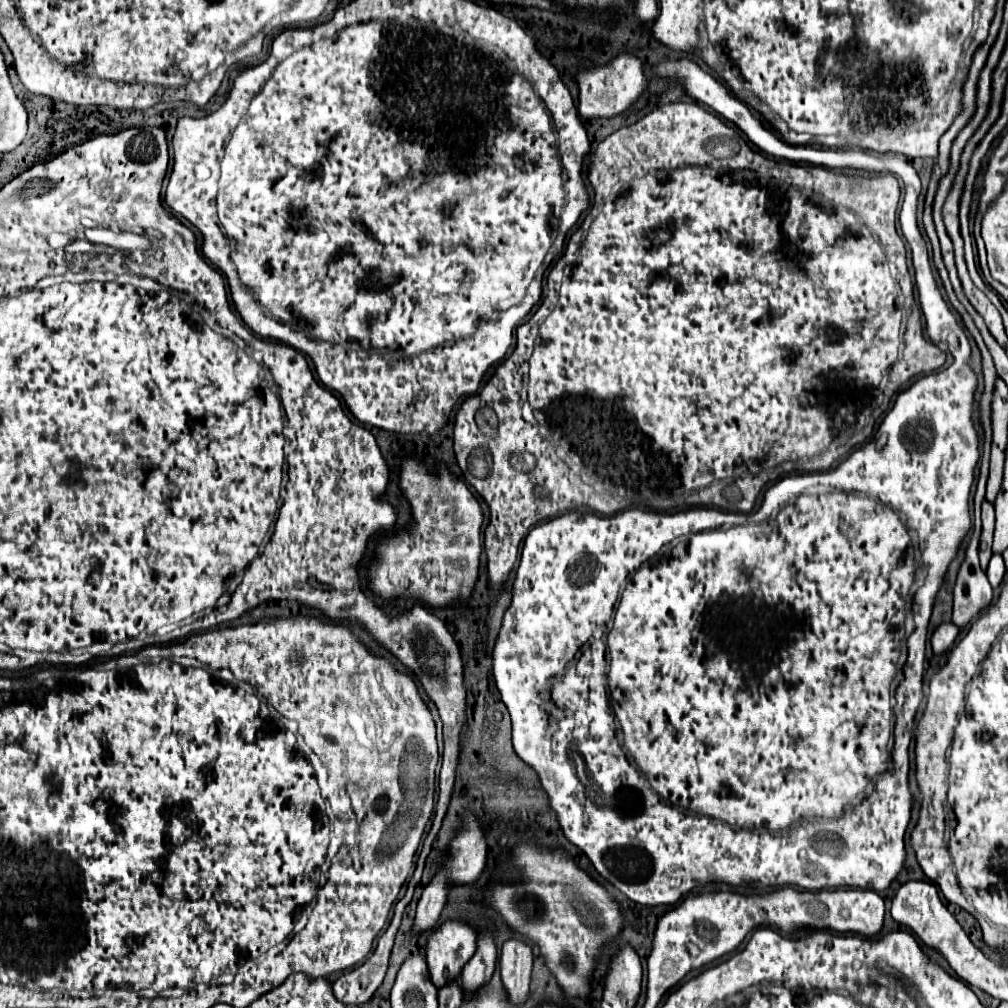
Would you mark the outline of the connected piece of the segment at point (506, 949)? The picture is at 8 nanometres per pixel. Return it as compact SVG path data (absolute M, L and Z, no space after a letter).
M510 938L504 942L500 954L500 972L504 988L510 992L510 1000L514 1000L516 1004L528 998L532 960L532 948L524 940Z

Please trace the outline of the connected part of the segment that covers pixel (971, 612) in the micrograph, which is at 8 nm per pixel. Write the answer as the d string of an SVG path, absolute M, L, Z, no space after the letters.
M978 530L970 534L970 542L966 548L964 564L958 570L956 588L954 588L954 616L952 622L956 626L966 626L982 608L992 602L992 586L988 576L982 572L978 564Z

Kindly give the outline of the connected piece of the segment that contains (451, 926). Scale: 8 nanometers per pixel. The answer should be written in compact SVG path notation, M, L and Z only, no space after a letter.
M446 920L432 930L426 942L426 962L434 986L442 988L446 980L454 980L454 976L460 974L462 964L474 954L474 948L476 930L464 920Z

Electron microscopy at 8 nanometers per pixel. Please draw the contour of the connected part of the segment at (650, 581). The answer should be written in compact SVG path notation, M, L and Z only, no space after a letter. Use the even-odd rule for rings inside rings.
M678 60L678 62L664 62L664 64L658 64L656 66L656 72L660 74L660 76L666 76L666 78L674 78L674 80L678 80L682 86L684 86L684 90L686 90L686 94L688 96L692 96L694 100L698 100L698 102L702 102L702 104L706 104L708 108L712 108L716 114L720 114L722 118L726 118L726 120L730 120L730 122L734 122L748 138L750 138L750 142L752 144L756 144L762 152L766 152L768 156L774 156L774 158L780 158L780 160L788 160L788 162L808 162L808 164L816 164L816 166L828 166L828 168L856 168L856 170L870 170L870 172L892 172L892 174L896 174L896 176L900 176L902 180L904 180L904 202L902 202L902 210L900 210L900 226L902 226L902 234L904 234L904 238L908 240L908 244L910 244L910 248L912 248L912 262L914 262L914 270L916 270L916 288L918 288L918 300L920 300L920 308L922 308L922 312L924 312L924 318L926 318L926 332L928 332L928 338L934 342L934 344L944 344L946 348L948 348L948 352L952 354L952 358L954 358L954 362L944 370L944 372L938 372L938 374L930 374L930 376L922 376L918 382L914 382L910 388L906 388L904 392L900 392L898 394L898 398L896 398L896 402L894 402L894 408L886 414L886 418L882 420L882 424L880 424L880 428L878 428L878 434L864 446L864 448L860 448L860 450L856 450L856 452L852 452L850 456L848 456L848 460L844 460L836 470L830 470L830 472L815 472L815 473L803 473L803 474L789 474L786 477L779 480L775 483L772 488L768 488L766 490L766 494L764 494L764 500L762 500L762 504L760 504L760 508L756 510L756 512L752 512L752 514L728 514L728 512L720 512L720 510L714 510L714 508L696 508L696 510L686 510L686 512L678 512L678 514L656 514L656 512L644 512L644 510L626 510L626 512L618 512L618 514L614 514L614 516L596 516L596 514L578 514L578 512L568 512L568 514L564 514L564 516L558 516L558 518L552 518L550 522L546 522L546 524L540 524L540 526L536 526L528 536L526 536L526 540L524 540L524 550L522 550L522 558L520 558L520 568L518 568L518 574L516 574L516 582L514 582L514 590L512 590L512 604L510 604L510 608L506 610L506 614L504 614L504 622L502 622L502 630L500 630L500 634L498 634L498 640L496 640L496 646L494 646L494 680L496 680L496 686L498 686L498 690L500 690L500 696L502 696L502 702L506 704L506 708L510 710L510 716L512 716L512 745L514 750L516 750L516 754L520 756L520 760L522 762L526 762L530 768L534 768L536 770L536 774L538 774L538 778L540 778L540 784L542 784L542 788L544 788L544 792L546 792L546 796L548 796L548 800L550 800L550 808L554 810L554 814L556 814L556 818L558 818L558 824L560 824L560 828L562 828L562 832L564 832L564 836L568 838L568 842L570 844L574 844L580 852L584 852L586 856L588 856L588 860L592 862L592 866L598 870L598 874L600 876L604 876L616 890L620 890L622 894L626 894L632 902L638 902L638 904L646 904L646 906L658 906L658 904L674 904L674 902L678 902L684 894L688 894L692 888L696 888L696 886L704 886L704 884L708 884L708 882L726 882L726 884L730 884L730 886L744 886L744 884L750 884L750 882L760 882L760 884L764 884L764 886L796 886L796 888L804 888L804 890L822 890L822 888L844 888L844 886L848 886L848 888L866 888L866 890L886 890L888 888L888 884L898 876L898 872L902 870L902 864L904 864L904 858L906 858L906 852L904 852L904 832L906 832L906 826L908 826L908 820L910 820L910 808L912 808L912 792L910 792L910 788L908 788L908 768L910 768L910 762L908 762L908 746L910 746L912 740L912 730L914 730L914 714L917 713L920 705L923 705L924 695L922 693L922 674L924 674L924 648L926 648L926 630L928 630L928 622L930 622L930 614L932 614L932 604L934 604L934 596L936 596L936 592L938 592L938 588L940 588L940 584L942 584L942 578L944 578L944 574L946 574L946 570L948 570L948 564L952 562L952 558L956 556L956 550L958 550L958 546L960 546L960 542L962 542L962 538L968 534L971 529L971 518L968 506L968 498L970 494L970 486L972 486L972 480L974 480L974 468L976 468L976 462L978 462L978 458L980 458L980 454L978 454L978 434L976 434L976 428L974 428L974 422L972 422L972 402L974 402L974 390L976 390L976 376L974 376L974 372L970 370L970 366L968 366L968 358L970 358L970 342L968 342L968 338L966 338L966 334L964 334L964 330L962 330L962 326L956 322L956 318L954 318L954 314L950 312L950 308L948 308L948 304L944 302L944 298L942 298L942 294L940 294L940 290L936 288L936 282L934 282L934 276L932 276L932 270L930 270L930 262L928 262L928 250L926 250L926 242L924 242L924 238L922 238L922 234L920 234L920 230L918 230L918 222L916 222L916 206L918 206L918 196L920 196L920 178L918 178L918 174L916 174L916 170L912 168L912 164L908 164L906 160L902 160L902 158L898 158L896 154L878 154L878 152L872 152L872 150L864 150L864 148L812 148L812 146L792 146L792 144L788 144L788 142L784 142L782 138L780 138L780 134L778 132L774 132L770 126L766 126L756 114L752 114L752 110L740 100L740 98L736 98L724 84L720 84L716 78L712 78L708 72L704 72L704 70L700 70L694 62L690 62L690 60ZM908 528L912 530L912 532L916 532L916 536L918 536L918 546L920 546L920 560L922 560L922 564L924 564L924 568L926 568L926 576L924 576L924 584L920 586L920 588L916 588L916 592L914 592L914 600L912 600L912 614L914 614L914 632L910 634L910 638L908 638L908 660L906 660L906 664L904 664L904 678L902 678L902 682L898 684L898 688L896 688L896 706L893 708L894 716L896 716L896 724L894 724L894 748L892 750L892 768L890 770L886 770L888 766L890 766L890 752L888 752L888 740L890 740L890 736L892 736L892 708L890 708L890 682L892 682L892 678L894 678L894 674L896 674L896 658L898 658L898 654L900 654L900 648L902 648L902 642L904 642L904 602L906 602L906 598L908 598L908 592L910 592L910 586L912 586L912 582L914 582L914 570L916 570L916 564L914 564L914 558L912 558L912 552L910 552L910 542L912 542L912 538L910 538L910 534L908 534ZM616 608L616 616L614 616L614 628L612 628L612 632L608 634L608 638L606 638L606 642L608 642L608 650L610 650L610 672L606 669L606 661L602 657L602 663L596 665L596 654L605 655L605 650L602 650L602 636L606 634L606 624L612 619L614 610ZM610 686L610 696L612 696L612 708L614 708L614 712L616 712L616 718L620 720L620 728L622 728L622 732L624 732L624 742L626 742L626 748L632 752L632 756L636 758L636 762L632 762L632 760L628 760L628 756L624 754L624 750L620 748L620 744L618 744L618 738L616 738L616 726L614 726L614 712L610 710L610 702L608 702L608 694L606 694L606 688ZM878 774L882 774L876 782L874 782L874 792L868 796L868 798L864 798L860 804L856 804L856 806L848 806L850 804L850 800L854 798L854 796L858 796L860 792L864 792L864 788L866 788L866 784L874 778L874 776L878 776ZM770 826L782 826L782 830L780 832L774 832Z

